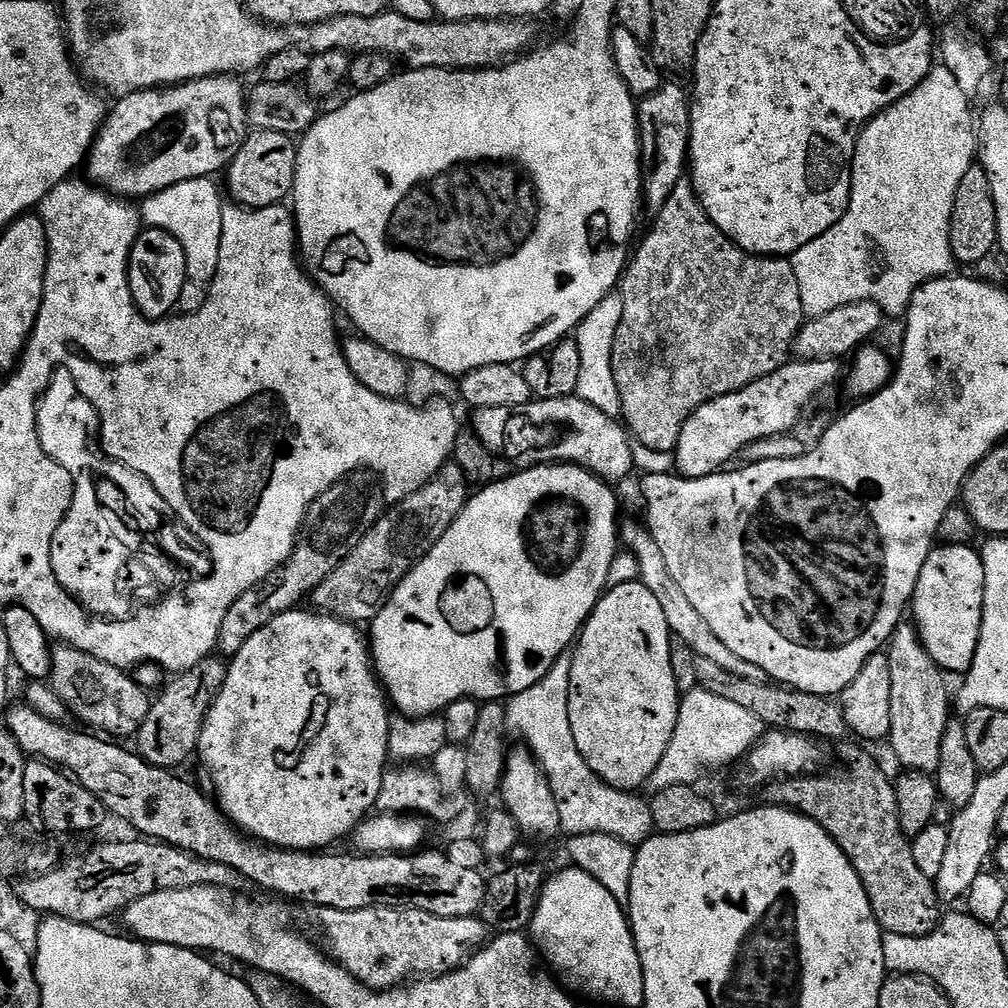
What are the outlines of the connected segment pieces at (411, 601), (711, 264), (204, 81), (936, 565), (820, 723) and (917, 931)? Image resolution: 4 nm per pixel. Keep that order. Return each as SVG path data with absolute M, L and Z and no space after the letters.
M536 464L532 468L520 468L513 471L512 475L504 480L498 480L495 484L485 484L479 489L480 492L471 497L468 503L464 505L464 509L458 514L458 518L450 526L450 530L446 530L446 534L442 534L442 538L433 548L425 554L424 557L416 563L411 570L402 578L400 585L392 591L392 597L385 602L379 614L370 622L372 628L372 636L370 632L370 651L372 653L372 667L376 670L376 675L380 677L381 684L384 685L384 691L390 701L391 707L397 713L403 713L408 717L427 717L435 716L443 713L454 702L459 700L475 700L477 702L504 702L513 696L517 696L522 690L530 690L530 686L534 686L534 682L542 682L542 678L546 678L546 670L550 670L550 666L554 666L556 659L563 652L569 651L573 647L574 641L579 637L581 628L588 620L588 616L594 610L594 606L600 601L606 589L609 587L608 575L610 574L610 562L614 562L618 551L618 520L616 524L616 496L612 493L613 485L600 479L594 472L588 471L587 468L578 464Z
M680 179L670 190L670 196L666 198L666 202L655 213L655 216L656 221L653 222L652 229L645 234L640 249L637 252L635 249L634 255L625 267L623 276L620 277L618 294L622 298L622 322L614 338L612 365L614 366L614 382L618 386L620 395L620 416L631 439L642 446L650 446L650 450L672 452L686 418L690 418L690 414L694 414L698 406L722 394L742 390L742 386L750 386L750 382L758 382L758 378L766 378L766 374L778 370L786 363L785 357L787 356L784 355L793 347L800 327L804 325L806 313L802 306L802 294L798 294L798 278L794 278L791 259L752 256L748 252L743 252L733 240L726 238L726 234L722 234L722 230L718 230L718 226L714 226L714 222L710 222L706 210L700 205L700 200L696 196L691 179Z
M235 75L231 76L207 76L206 78L198 78L197 80L187 80L184 84L174 84L162 88L146 88L142 92L131 92L129 96L119 97L115 101L116 104L111 105L110 111L104 117L104 123L100 125L99 132L96 133L95 140L92 141L91 149L86 157L86 169L88 168L87 179L91 181L95 187L121 198L127 198L129 201L136 202L145 196L153 196L156 192L166 190L166 186L174 186L183 180L190 178L202 178L203 176L212 178L217 174L223 173L228 167L228 163L235 158L240 149L240 145L244 143L244 137L250 131L248 123L248 105L246 103L245 85L240 85Z
M941 543L933 547L918 574L910 616L913 616L911 619L924 649L945 673L967 673L974 662L982 626L985 586L986 574L982 570L980 553L966 544Z
M697 656L694 662L694 671L698 674L696 682L699 687L710 690L710 694L718 694L718 698L726 698L729 702L744 707L769 729L801 732L803 736L819 738L824 742L840 740L843 736L849 735L844 715L835 699L798 692L795 688L781 686L775 682L765 682L763 679L747 680L746 677L739 676L730 669L731 667L710 662L710 658L701 656Z
M848 748L844 752L848 765L837 772L789 776L769 783L763 789L769 805L793 808L808 816L850 858L874 910L874 918L885 933L925 936L936 930L942 919L941 901L936 895L933 877L922 874L914 862L912 841L898 822L896 785L872 761L868 752Z

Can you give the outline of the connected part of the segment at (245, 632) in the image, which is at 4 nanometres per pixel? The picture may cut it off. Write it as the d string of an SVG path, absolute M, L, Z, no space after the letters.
M361 470L343 476L330 490L326 490L308 508L304 527L296 537L292 559L281 564L260 584L248 588L230 606L226 618L220 623L218 652L231 658L258 634L278 614L293 611L311 597L312 592L362 542L362 538L376 525L385 511L384 489L377 473Z

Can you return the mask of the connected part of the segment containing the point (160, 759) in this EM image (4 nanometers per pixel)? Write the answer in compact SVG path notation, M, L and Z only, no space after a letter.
M213 654L193 668L187 668L185 672L169 679L172 681L165 686L164 693L152 700L152 708L146 714L146 722L142 722L134 740L139 755L143 756L147 764L176 770L179 769L179 764L197 755L204 720L208 716L210 706L216 701L222 682L226 682L227 673L228 664L219 655Z

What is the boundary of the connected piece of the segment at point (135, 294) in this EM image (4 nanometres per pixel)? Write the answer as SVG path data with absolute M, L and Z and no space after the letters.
M145 227L128 255L130 294L139 312L148 320L163 320L173 315L178 294L182 294L182 286L188 280L186 254L178 238L166 234L166 230Z

